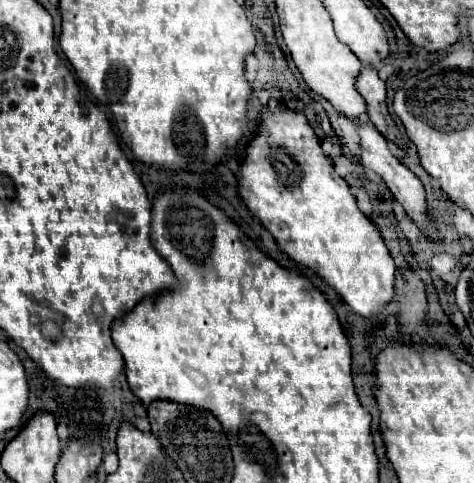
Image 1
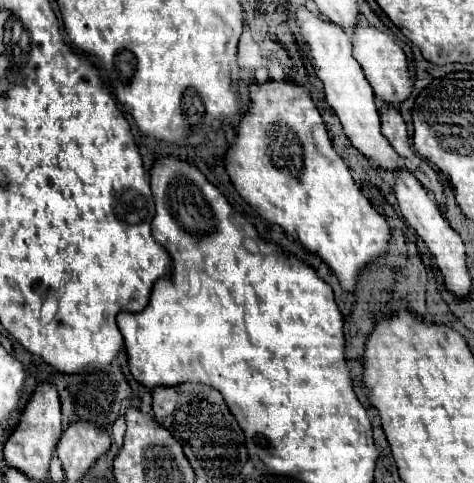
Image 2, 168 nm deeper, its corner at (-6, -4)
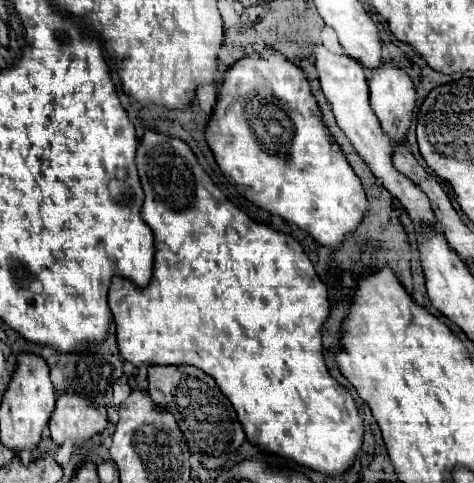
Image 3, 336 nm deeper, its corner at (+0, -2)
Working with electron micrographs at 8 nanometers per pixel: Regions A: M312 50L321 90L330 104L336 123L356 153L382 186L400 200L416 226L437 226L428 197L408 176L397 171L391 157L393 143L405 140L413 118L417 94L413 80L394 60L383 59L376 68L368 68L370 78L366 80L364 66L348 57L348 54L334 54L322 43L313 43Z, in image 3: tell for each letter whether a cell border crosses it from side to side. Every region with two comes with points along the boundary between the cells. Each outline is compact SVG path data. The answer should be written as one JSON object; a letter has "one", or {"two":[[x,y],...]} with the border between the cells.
{"A":{"two":[[367,80],[369,106],[379,121],[381,129],[392,143]]}}

